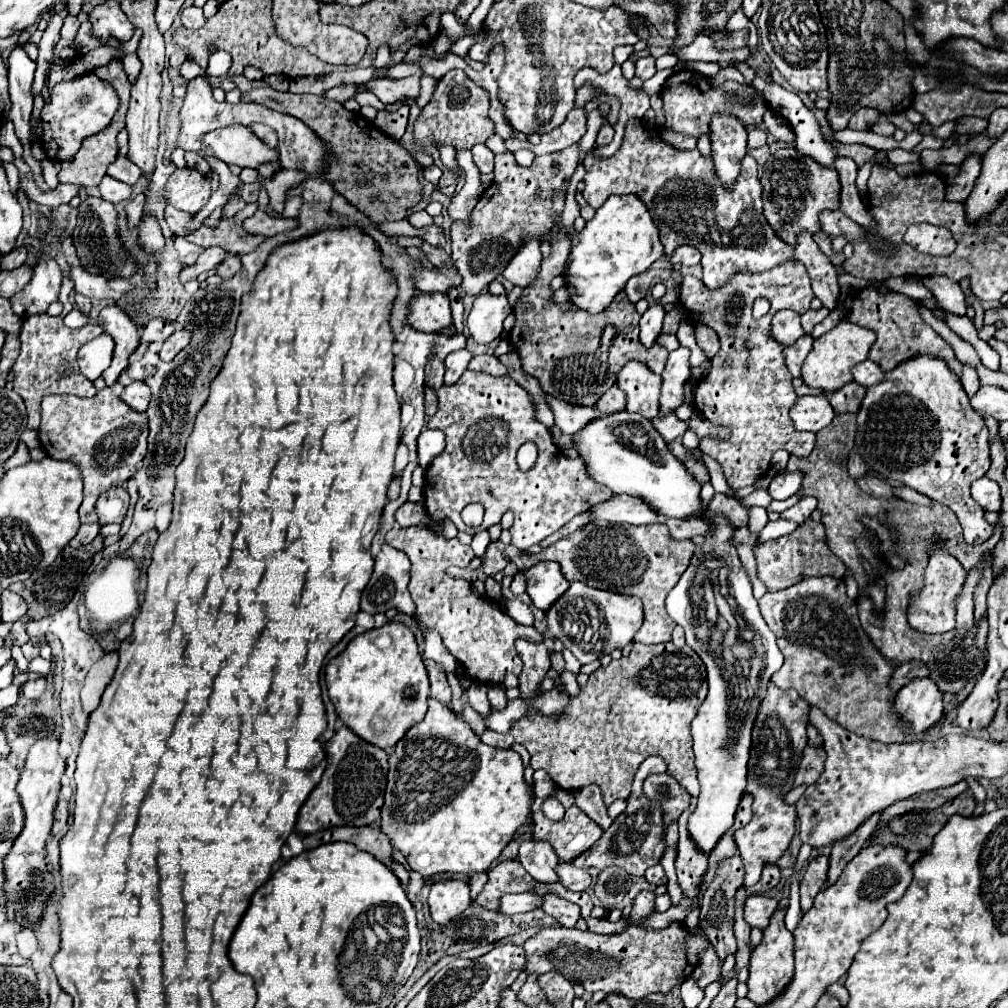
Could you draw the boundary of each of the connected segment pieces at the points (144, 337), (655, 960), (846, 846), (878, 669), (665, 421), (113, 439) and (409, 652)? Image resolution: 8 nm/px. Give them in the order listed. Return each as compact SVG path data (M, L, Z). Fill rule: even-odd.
M151 319L141 333L141 345L149 345L155 341L163 343L171 333L173 333L173 323L163 319Z
M641 891L637 893L633 901L633 909L629 915L629 921L625 929L617 935L597 935L591 931L579 931L579 929L565 929L565 927L547 927L535 933L531 939L525 941L525 971L527 973L547 973L555 971L563 977L567 977L573 983L583 985L585 991L603 991L603 993L615 993L619 991L621 995L629 999L641 999L649 993L669 993L673 987L679 987L683 981L687 981L697 963L699 963L699 953L705 949L707 939L699 935L691 935L689 929L681 921L673 921L665 929L649 929L643 925L643 921L655 913L655 893L653 891Z
M879 811L877 815L871 815L869 821L861 823L861 827L857 827L857 831L853 831L853 835L847 835L845 839L841 839L841 843L835 843L831 847L831 857L829 857L829 879L825 883L825 887L829 887L831 883L837 881L837 877L841 875L843 867L847 861L851 861L863 847L865 839L875 831L879 819L881 819L883 811Z
M809 577L801 583L777 591L765 593L759 599L761 613L777 637L777 645L785 655L783 667L773 675L773 683L781 689L795 689L809 705L823 709L823 713L837 721L841 727L883 743L913 743L915 735L909 731L909 723L901 719L895 711L895 693L889 687L889 679L893 677L893 663L885 663L881 655L877 655L877 647L869 643L869 635L861 627L857 605L847 597L847 585L843 579L833 577Z
M675 413L657 415L657 417L653 419L653 425L667 443L675 441L675 439L677 439L679 435L683 435L689 427L689 423L677 419Z
M109 387L97 391L91 399L75 395L47 395L43 399L39 441L41 449L59 461L71 461L81 469L85 489L83 503L79 507L81 523L95 523L97 497L117 485L123 485L135 475L137 463L147 453L147 417L133 411L127 403L111 393Z
M387 621L379 629L353 637L345 651L329 661L325 681L341 721L381 749L391 749L427 711L429 677L415 635L399 621Z

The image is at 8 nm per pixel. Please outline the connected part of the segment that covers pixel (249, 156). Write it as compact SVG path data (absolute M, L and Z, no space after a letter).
M229 125L203 135L201 143L213 151L213 155L227 165L257 167L265 161L277 161L277 151L269 149L261 139L257 139L249 127Z

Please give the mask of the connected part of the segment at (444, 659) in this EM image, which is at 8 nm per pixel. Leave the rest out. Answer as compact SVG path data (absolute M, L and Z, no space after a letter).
M423 631L423 635L425 635L425 655L423 657L437 661L447 673L453 673L457 669L457 659L451 655L451 651L447 651L441 637L433 631Z

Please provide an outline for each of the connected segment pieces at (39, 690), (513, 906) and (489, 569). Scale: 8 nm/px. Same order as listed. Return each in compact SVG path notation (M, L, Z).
M45 679L27 681L27 683L25 683L25 687L23 687L23 695L25 695L27 699L39 699L39 697L43 695L45 687L47 687L47 681L45 681Z
M519 893L519 895L503 895L499 903L499 911L505 915L515 915L515 913L525 913L541 907L541 897L531 895L531 893Z
M491 543L491 545L487 547L487 551L485 551L485 555L481 557L481 561L483 561L481 569L483 569L485 575L495 575L495 573L503 571L505 565L507 565L503 553L495 547L495 543Z

